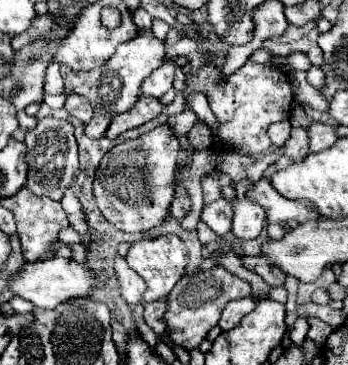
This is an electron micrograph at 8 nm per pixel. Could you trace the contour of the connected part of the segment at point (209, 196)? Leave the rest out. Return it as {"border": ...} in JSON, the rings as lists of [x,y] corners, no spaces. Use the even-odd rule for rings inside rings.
{"border":[[[220,174],[218,180],[206,176],[204,182],[202,182],[202,190],[204,190],[204,204],[208,202],[214,202],[216,198],[220,198],[220,192],[222,192],[222,186],[230,184],[230,178],[226,174]]]}

